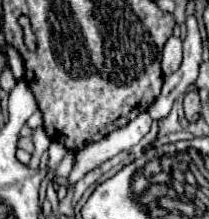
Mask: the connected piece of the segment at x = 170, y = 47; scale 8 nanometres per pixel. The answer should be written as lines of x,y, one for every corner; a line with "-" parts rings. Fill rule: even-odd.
171,36
163,48
163,60
161,60
161,68
165,76
173,74
181,66
181,56
183,56
183,42
181,38

